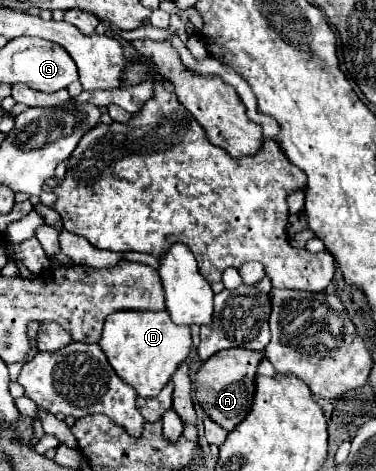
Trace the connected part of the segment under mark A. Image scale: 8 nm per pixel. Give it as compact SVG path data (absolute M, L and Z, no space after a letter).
M225 349L207 359L197 371L195 379L195 397L203 411L219 423L225 431L233 431L249 413L255 393L255 375L257 365L263 359L263 353L249 349Z

